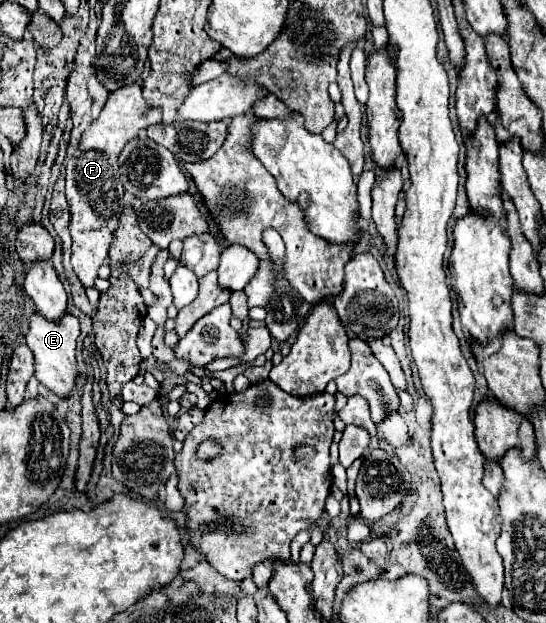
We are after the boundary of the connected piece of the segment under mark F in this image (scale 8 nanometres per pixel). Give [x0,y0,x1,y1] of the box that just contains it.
[67,84,161,288]

